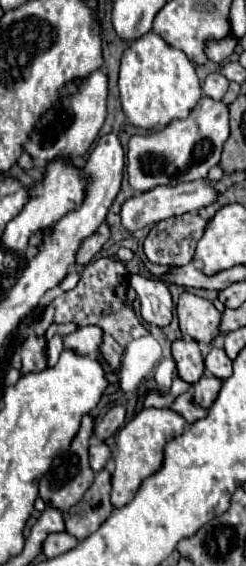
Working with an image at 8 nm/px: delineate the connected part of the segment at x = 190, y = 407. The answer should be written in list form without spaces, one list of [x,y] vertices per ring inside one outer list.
[[[191,392],[181,394],[181,396],[173,402],[171,410],[177,412],[177,414],[181,414],[181,416],[187,420],[187,424],[193,424],[193,422],[197,422],[197,420],[201,420],[201,418],[207,416],[207,410],[203,410],[203,408],[193,400]]]

